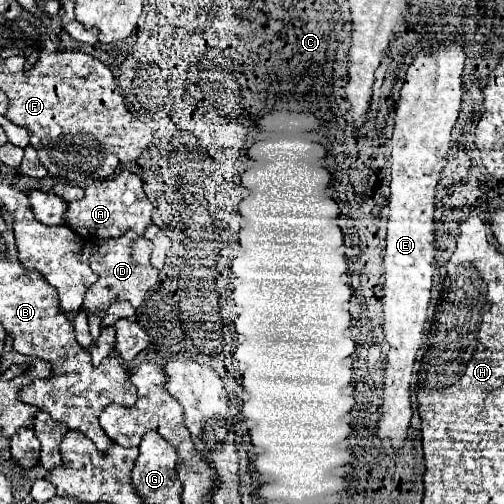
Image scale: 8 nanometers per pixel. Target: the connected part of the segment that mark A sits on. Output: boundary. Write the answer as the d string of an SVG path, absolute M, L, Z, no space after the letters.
M129 170L119 172L117 176L97 180L85 188L83 200L71 202L67 208L67 224L73 232L87 240L119 238L127 230L135 230L139 236L145 234L145 228L151 224L151 202L143 192L141 178Z

